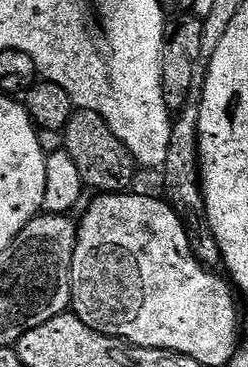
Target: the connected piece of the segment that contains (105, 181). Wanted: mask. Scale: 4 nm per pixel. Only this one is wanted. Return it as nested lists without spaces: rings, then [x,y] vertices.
[[[75,110],[67,122],[64,136],[64,149],[72,161],[76,161],[76,169],[80,169],[80,177],[89,190],[91,187],[94,193],[126,193],[133,188],[130,186],[134,183],[136,164],[132,153],[128,153],[124,141],[108,129],[108,121],[104,121],[100,113]]]

